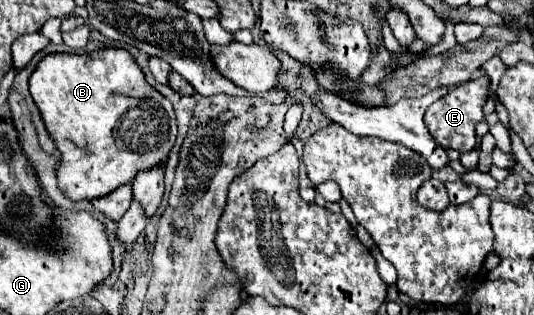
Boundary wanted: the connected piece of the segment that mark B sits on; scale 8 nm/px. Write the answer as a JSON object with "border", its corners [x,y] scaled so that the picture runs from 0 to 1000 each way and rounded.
{"border":[[[191,152],[169,171],[90,171],[56,241],[56,298],[116,489],[105,546],[109,590],[139,641],[191,629],[221,590],[247,578],[258,540],[309,511],[326,463],[330,368],[318,317],[273,260],[247,171],[228,152]]]}

